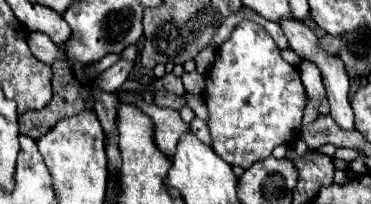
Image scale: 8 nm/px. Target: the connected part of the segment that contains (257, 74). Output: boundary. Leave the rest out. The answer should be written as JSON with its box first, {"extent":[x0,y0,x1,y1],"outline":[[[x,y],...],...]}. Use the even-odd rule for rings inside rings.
{"extent":[204,20,308,170],"outline":[[[244,20],[240,26],[234,28],[232,36],[216,50],[216,60],[206,76],[204,102],[210,114],[208,128],[212,134],[212,150],[230,166],[242,166],[246,170],[254,162],[268,158],[276,146],[288,146],[298,138],[308,98],[300,80],[300,70],[282,60],[280,48],[262,26]]]}

